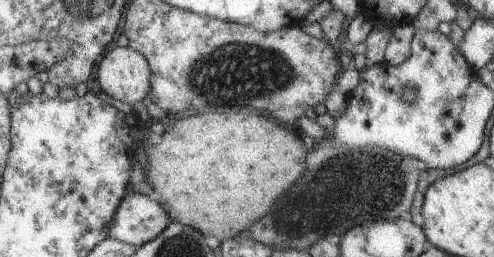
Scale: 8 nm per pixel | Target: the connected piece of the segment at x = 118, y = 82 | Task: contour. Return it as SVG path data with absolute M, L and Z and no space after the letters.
M113 47L97 67L99 85L106 98L135 105L150 93L150 65L138 51Z

